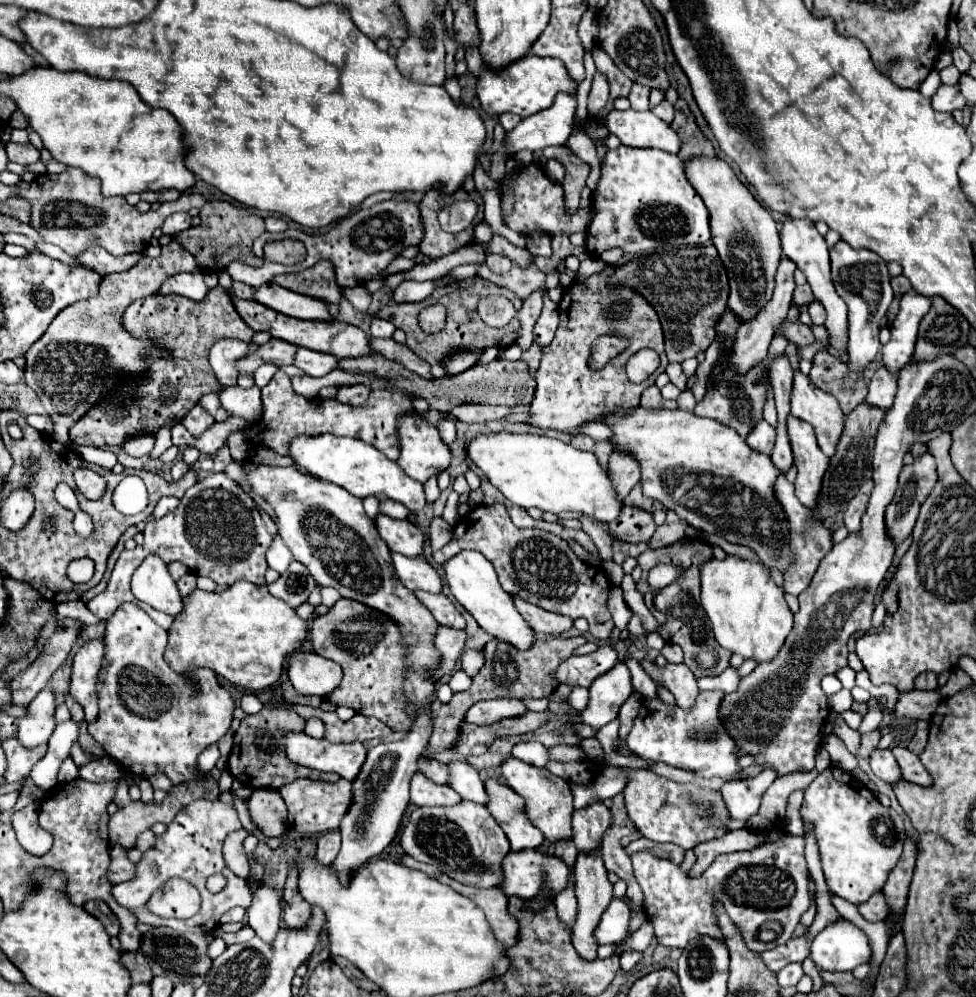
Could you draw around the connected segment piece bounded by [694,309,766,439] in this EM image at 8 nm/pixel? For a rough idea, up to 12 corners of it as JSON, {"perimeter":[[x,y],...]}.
{"perimeter":[[738,319],[716,323],[720,355],[708,375],[698,417],[716,419],[742,439],[762,421],[766,379],[760,363],[748,375],[730,371]]}

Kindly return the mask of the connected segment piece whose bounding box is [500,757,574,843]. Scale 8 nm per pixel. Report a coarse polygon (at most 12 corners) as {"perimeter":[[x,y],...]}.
{"perimeter":[[516,759],[500,769],[526,817],[554,843],[572,837],[570,785]]}

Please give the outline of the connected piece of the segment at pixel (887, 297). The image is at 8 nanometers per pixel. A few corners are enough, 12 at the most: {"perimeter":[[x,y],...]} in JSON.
{"perimeter":[[846,241],[830,249],[832,281],[848,305],[844,389],[880,351],[892,303],[876,253]]}

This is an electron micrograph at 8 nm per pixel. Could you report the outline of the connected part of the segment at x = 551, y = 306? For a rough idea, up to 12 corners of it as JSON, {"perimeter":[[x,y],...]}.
{"perimeter":[[542,291],[544,307],[534,325],[534,341],[540,347],[552,343],[558,327],[556,303]]}

